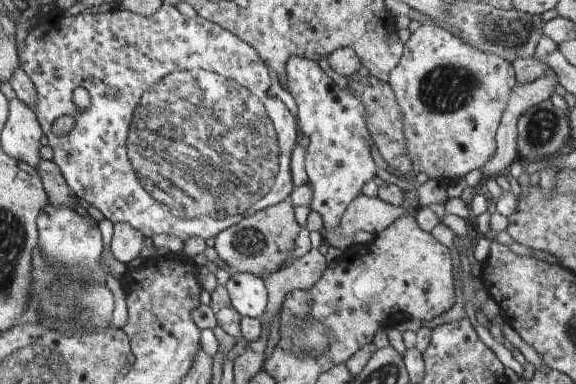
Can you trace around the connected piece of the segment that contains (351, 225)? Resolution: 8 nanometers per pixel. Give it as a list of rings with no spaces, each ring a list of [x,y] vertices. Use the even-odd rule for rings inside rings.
[[[361,194],[349,205],[344,216],[341,217],[339,233],[324,231],[325,243],[339,248],[342,252],[354,245],[353,237],[357,231],[367,231],[377,235],[391,224],[396,223],[400,217],[407,213],[415,214],[417,210],[403,209],[401,206],[391,205],[381,201],[379,197],[369,197]]]

